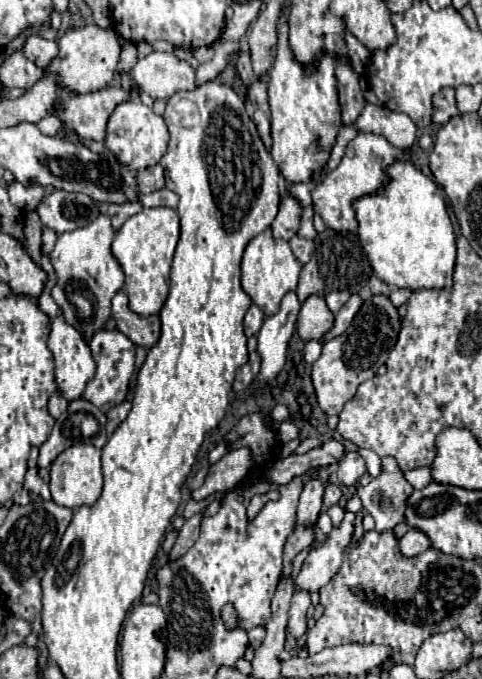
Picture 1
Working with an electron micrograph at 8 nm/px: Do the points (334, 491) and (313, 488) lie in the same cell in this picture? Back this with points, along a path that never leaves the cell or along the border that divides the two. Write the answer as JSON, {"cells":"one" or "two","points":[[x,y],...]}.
{"cells":"two","points":[[322,514],[322,498],[324,495],[326,484]]}

